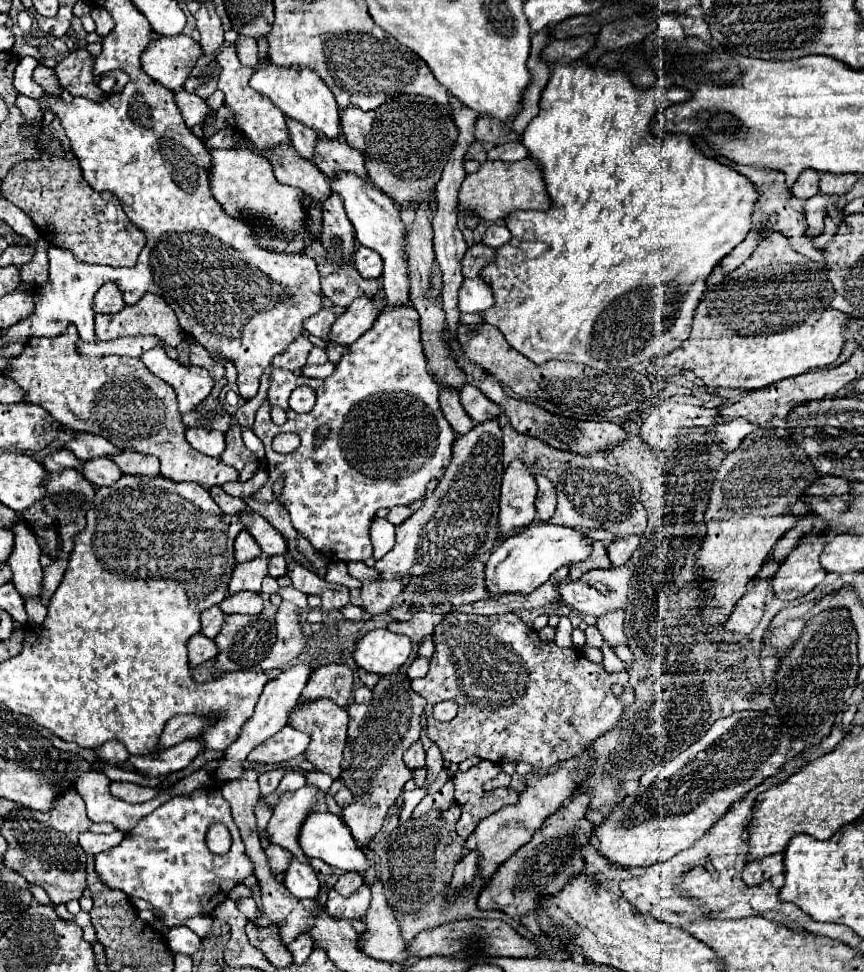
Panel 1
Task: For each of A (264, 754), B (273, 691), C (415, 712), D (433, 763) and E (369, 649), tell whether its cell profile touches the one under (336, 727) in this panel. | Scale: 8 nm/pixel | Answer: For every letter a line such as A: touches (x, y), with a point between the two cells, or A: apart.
A: touches (302, 731)
B: touches (289, 713)
C: touches (345, 743)
D: apart
E: apart

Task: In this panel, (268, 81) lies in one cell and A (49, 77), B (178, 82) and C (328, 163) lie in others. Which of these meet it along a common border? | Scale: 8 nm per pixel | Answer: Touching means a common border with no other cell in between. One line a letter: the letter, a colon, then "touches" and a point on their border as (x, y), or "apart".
A: apart
B: apart
C: touches (330, 138)

